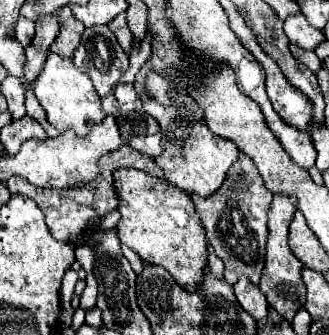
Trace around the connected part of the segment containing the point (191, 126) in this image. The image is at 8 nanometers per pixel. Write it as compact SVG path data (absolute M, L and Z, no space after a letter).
M175 95L175 97L177 97L175 107L163 107L153 99L143 101L145 111L157 119L157 123L161 125L161 133L163 133L165 151L159 157L155 157L155 163L163 169L163 173L165 173L163 179L167 183L179 187L187 195L197 193L199 197L207 199L223 185L223 179L225 179L229 167L239 157L239 149L235 147L233 141L213 135L207 129L205 121L203 121L203 111L193 97L189 97L189 95Z

